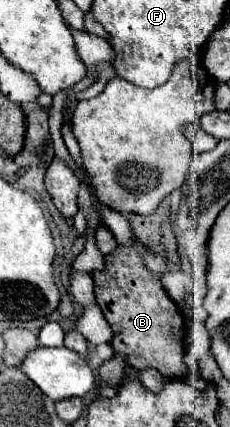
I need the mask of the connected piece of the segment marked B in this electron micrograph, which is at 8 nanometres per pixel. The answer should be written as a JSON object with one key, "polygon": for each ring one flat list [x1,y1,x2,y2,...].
{"polygon":[[117,246,111,254,105,258,105,268,93,272,95,280,95,296,97,302,113,330,113,340,111,346,115,348,117,354,129,356,129,364,137,370,147,370,155,368,159,370,165,378,183,378,189,372,185,364,185,318,181,310,177,310,177,304,169,298,169,294,161,286,161,276,151,272,143,260,145,248,141,246]]}

